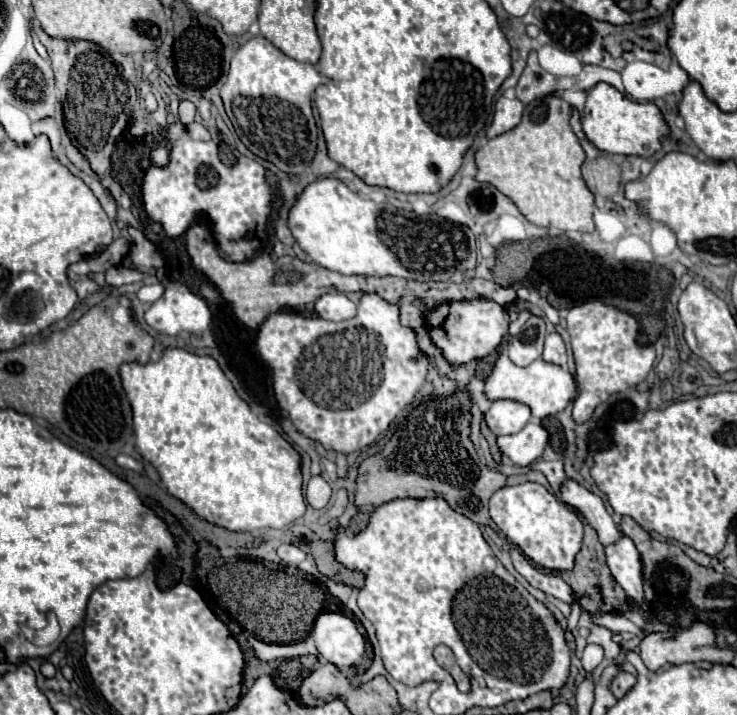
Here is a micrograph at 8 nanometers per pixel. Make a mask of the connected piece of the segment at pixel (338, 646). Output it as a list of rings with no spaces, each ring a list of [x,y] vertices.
[[[322,612],[310,632],[318,652],[340,670],[356,666],[364,654],[364,636],[342,612]]]

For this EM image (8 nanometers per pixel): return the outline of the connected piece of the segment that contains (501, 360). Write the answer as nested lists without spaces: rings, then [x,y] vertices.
[[[502,352],[490,372],[490,376],[486,378],[486,386],[484,392],[490,400],[500,400],[500,398],[510,398],[510,400],[518,400],[530,406],[532,416],[536,418],[546,418],[546,416],[554,416],[558,412],[562,412],[578,394],[578,380],[576,374],[572,374],[568,368],[562,368],[558,364],[550,364],[544,360],[534,360],[530,366],[516,366],[506,352]]]

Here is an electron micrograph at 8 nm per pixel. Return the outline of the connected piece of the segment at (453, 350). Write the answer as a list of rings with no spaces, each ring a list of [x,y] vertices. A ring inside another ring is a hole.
[[[474,298],[442,302],[434,306],[426,314],[426,330],[430,340],[442,350],[448,364],[464,366],[470,360],[478,360],[494,352],[508,332],[508,322],[504,318],[504,308],[500,304],[488,298]]]

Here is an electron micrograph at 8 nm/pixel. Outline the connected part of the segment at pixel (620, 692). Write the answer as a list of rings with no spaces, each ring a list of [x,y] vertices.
[[[620,670],[620,672],[616,674],[616,678],[612,680],[612,684],[610,684],[610,690],[612,690],[612,694],[614,694],[616,698],[622,698],[634,684],[636,684],[636,676],[630,674],[630,672]]]

